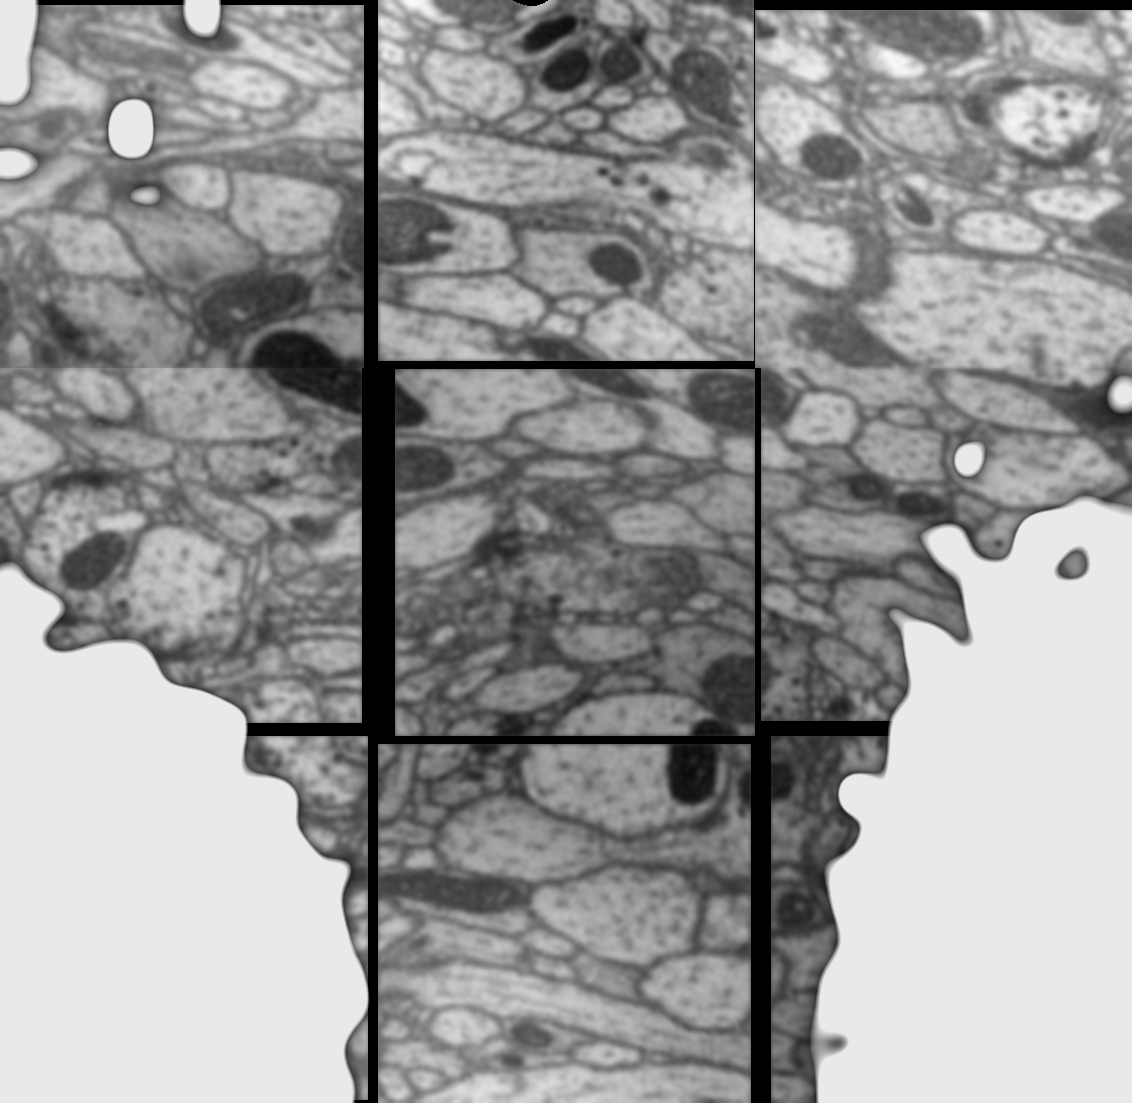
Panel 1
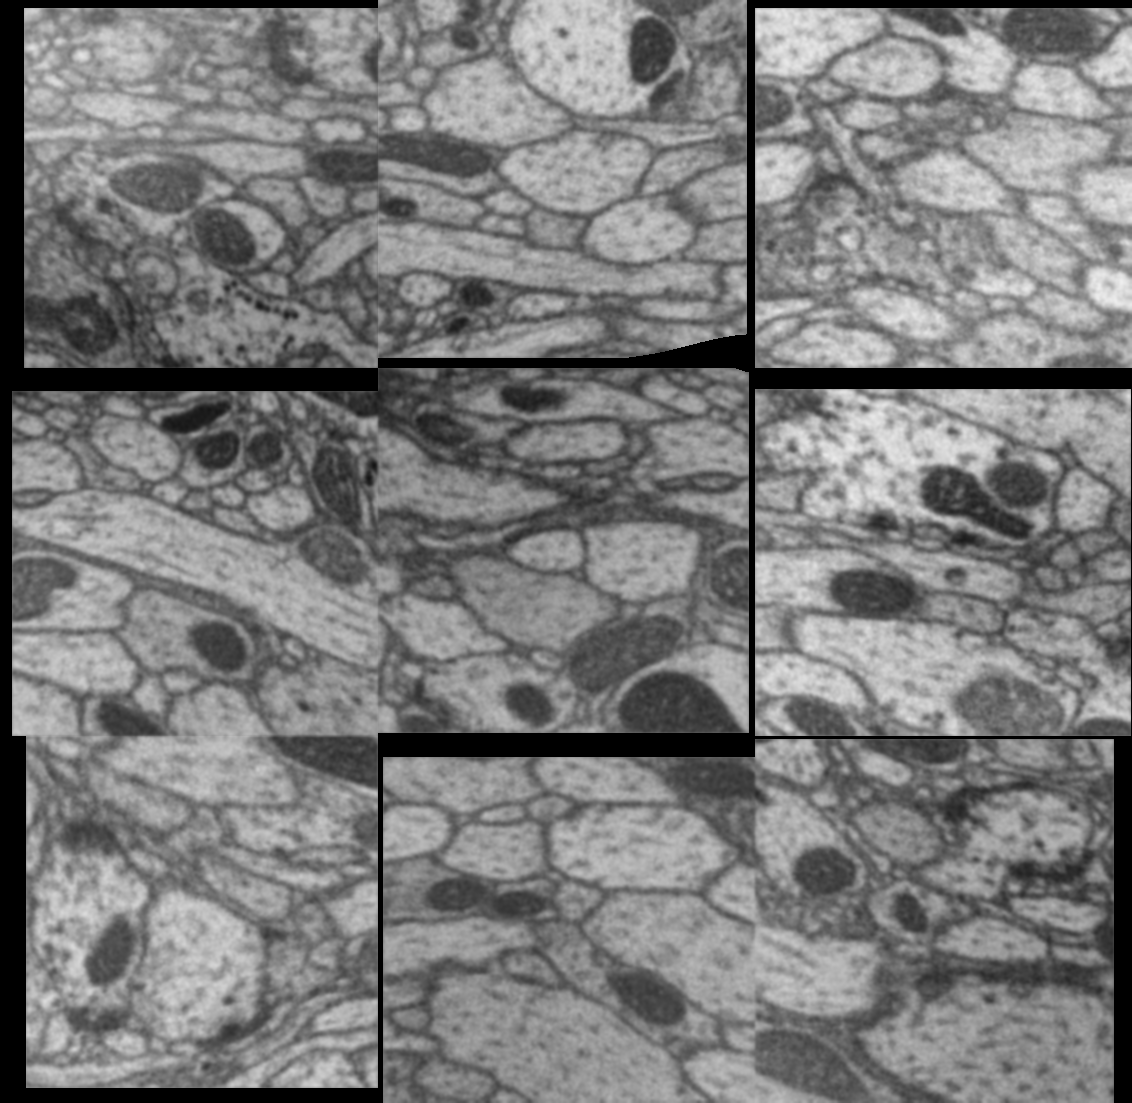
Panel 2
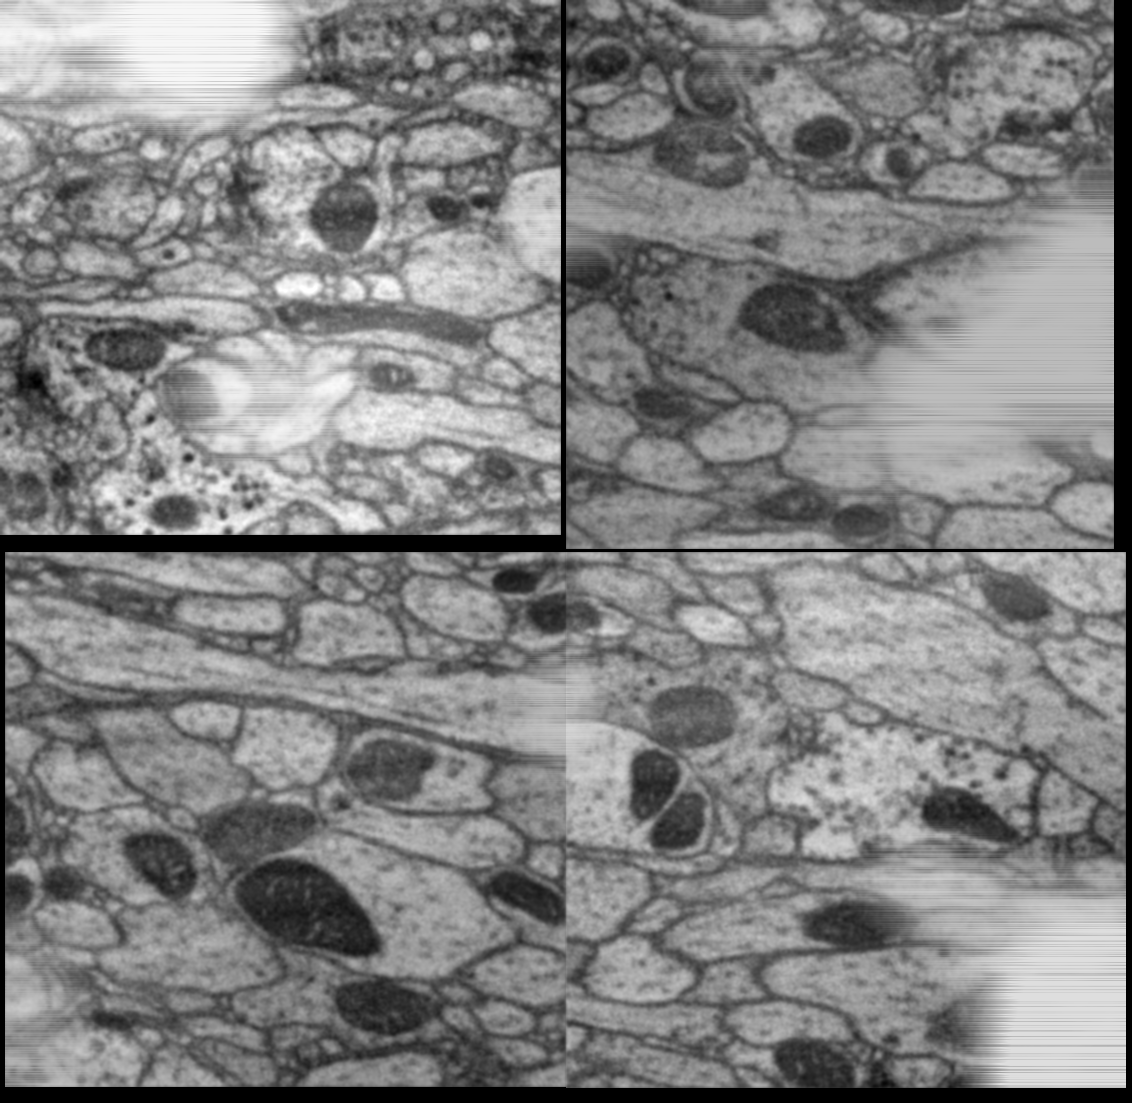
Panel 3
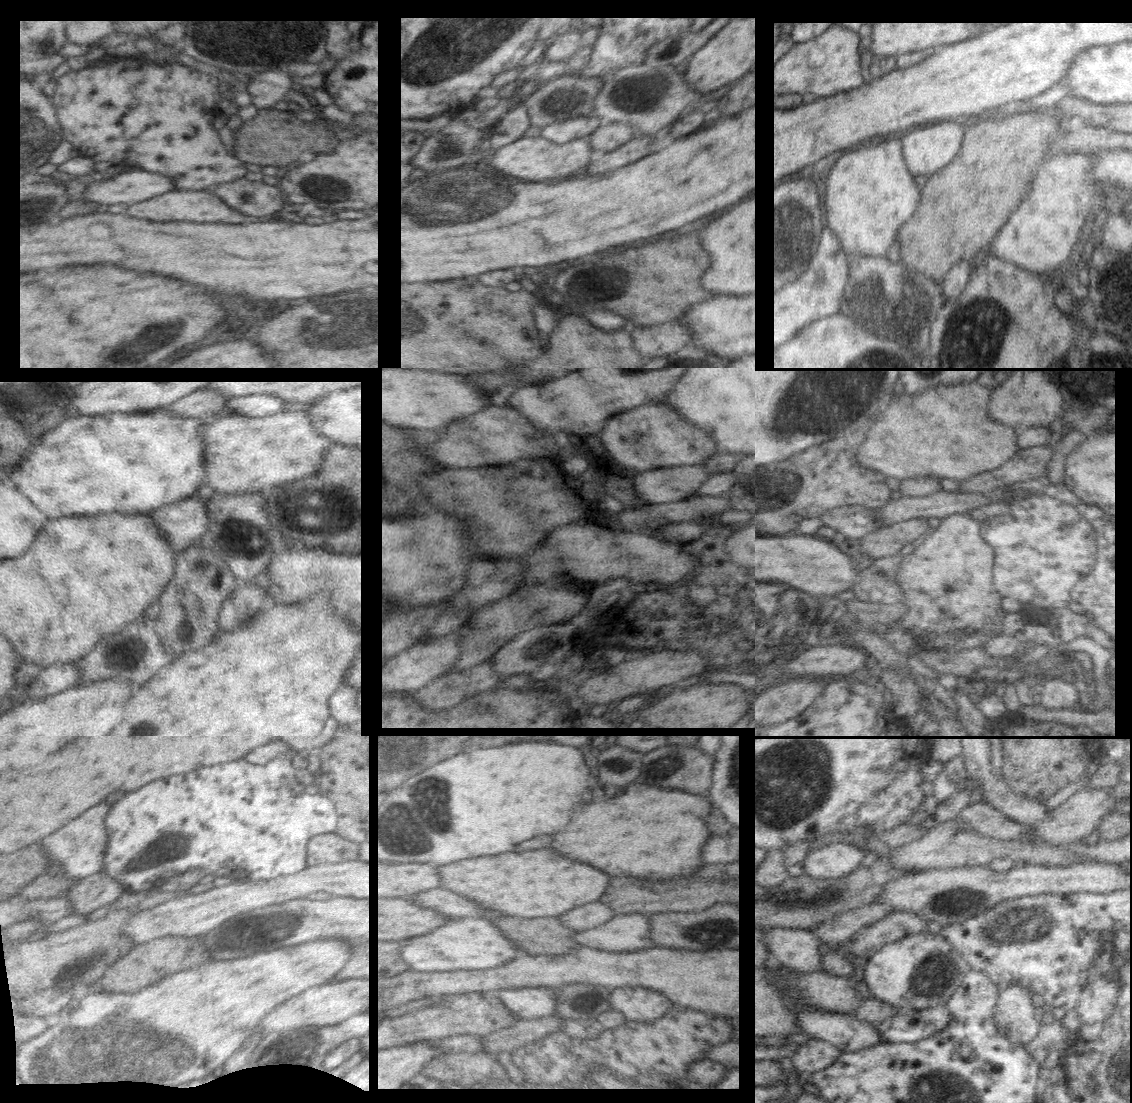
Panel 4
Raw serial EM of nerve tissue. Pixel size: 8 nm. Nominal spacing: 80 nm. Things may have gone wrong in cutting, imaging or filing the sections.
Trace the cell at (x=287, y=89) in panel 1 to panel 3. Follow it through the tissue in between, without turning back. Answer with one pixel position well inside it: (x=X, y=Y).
(x=263, y=617)

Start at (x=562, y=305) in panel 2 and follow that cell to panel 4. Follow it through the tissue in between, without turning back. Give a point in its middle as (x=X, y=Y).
(x=524, y=1003)

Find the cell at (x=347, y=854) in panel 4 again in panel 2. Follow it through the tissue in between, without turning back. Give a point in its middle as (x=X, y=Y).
(x=777, y=492)

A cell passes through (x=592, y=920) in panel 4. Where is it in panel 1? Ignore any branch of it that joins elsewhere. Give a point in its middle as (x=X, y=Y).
(x=542, y=940)

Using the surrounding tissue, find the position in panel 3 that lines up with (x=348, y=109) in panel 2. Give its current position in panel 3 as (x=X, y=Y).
(x=312, y=263)

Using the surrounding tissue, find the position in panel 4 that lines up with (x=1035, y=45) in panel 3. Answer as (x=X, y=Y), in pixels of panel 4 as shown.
(x=115, y=78)

